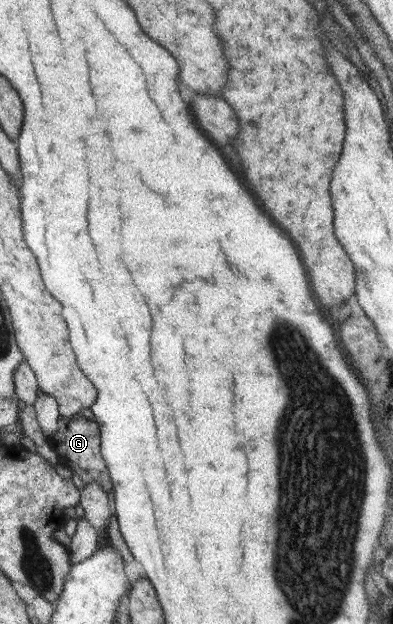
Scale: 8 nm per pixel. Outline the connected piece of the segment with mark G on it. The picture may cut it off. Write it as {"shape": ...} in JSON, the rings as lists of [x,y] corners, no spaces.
{"shape":[[[78,414],[70,420],[59,418],[57,424],[57,434],[45,437],[57,458],[63,458],[70,472],[77,474],[84,485],[87,482],[97,482],[103,492],[111,492],[112,484],[104,460],[100,455],[99,428],[94,419],[86,419],[81,414]]]}

